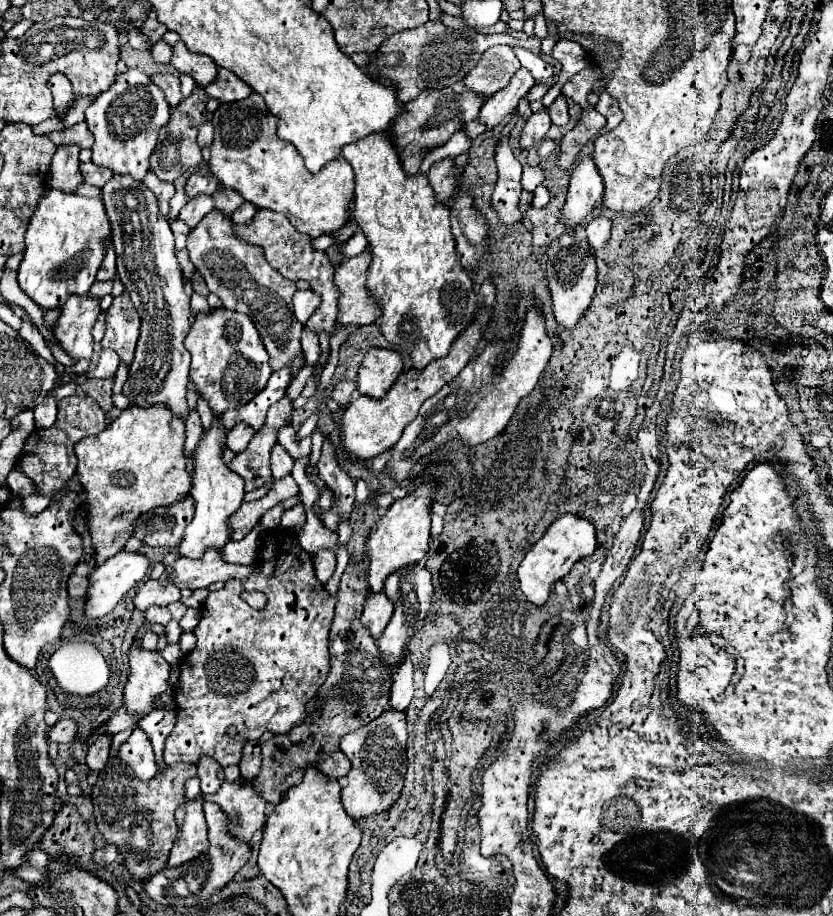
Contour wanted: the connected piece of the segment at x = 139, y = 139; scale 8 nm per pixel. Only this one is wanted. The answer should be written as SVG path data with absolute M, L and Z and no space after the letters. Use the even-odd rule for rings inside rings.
M139 70L119 74L115 84L101 92L85 110L85 122L95 136L91 148L93 162L111 168L117 174L129 174L135 180L143 180L149 170L149 156L155 150L161 126L169 120L169 112L171 106L163 98L163 90L155 88L147 74Z

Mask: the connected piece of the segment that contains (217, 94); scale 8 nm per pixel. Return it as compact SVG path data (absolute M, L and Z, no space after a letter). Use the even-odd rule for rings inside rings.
M221 68L215 82L209 84L205 88L205 92L211 96L211 98L217 98L221 102L235 102L235 100L243 100L247 98L253 90L247 82L239 80L235 74L231 74L231 70L225 70Z

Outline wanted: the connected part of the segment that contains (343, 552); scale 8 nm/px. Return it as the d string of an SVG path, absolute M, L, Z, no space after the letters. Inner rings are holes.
M307 510L307 522L301 528L301 532L299 532L299 544L307 552L317 552L317 550L325 548L325 550L331 550L337 556L337 570L335 570L333 578L325 584L327 592L331 590L335 594L337 588L339 588L339 578L341 578L341 574L343 574L345 566L347 566L347 560L349 560L347 546L339 542L337 532L327 532L323 528L323 524L317 518L309 518L309 514L315 516L313 510Z

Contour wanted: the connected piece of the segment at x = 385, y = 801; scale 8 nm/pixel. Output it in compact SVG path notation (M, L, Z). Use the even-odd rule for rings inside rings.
M385 710L365 728L359 728L357 732L343 736L341 748L353 764L351 772L343 780L343 790L341 790L341 800L349 816L359 820L383 812L399 798L407 770L405 744L407 744L407 720L405 712L399 710Z

